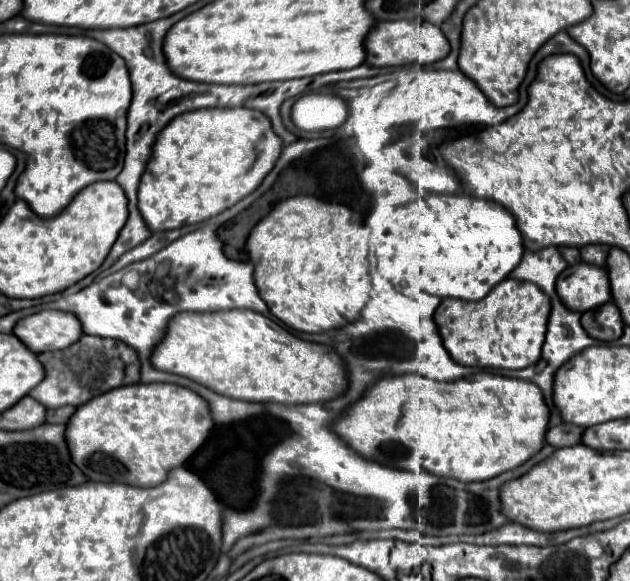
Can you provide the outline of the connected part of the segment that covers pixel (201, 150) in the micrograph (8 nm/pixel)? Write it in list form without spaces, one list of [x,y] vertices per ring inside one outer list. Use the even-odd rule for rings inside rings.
[[[203,108],[179,114],[159,132],[155,140],[153,156],[139,186],[139,212],[153,232],[173,230],[185,224],[199,224],[203,220],[209,220],[249,196],[273,170],[281,148],[283,142],[273,132],[271,120],[259,110]]]

